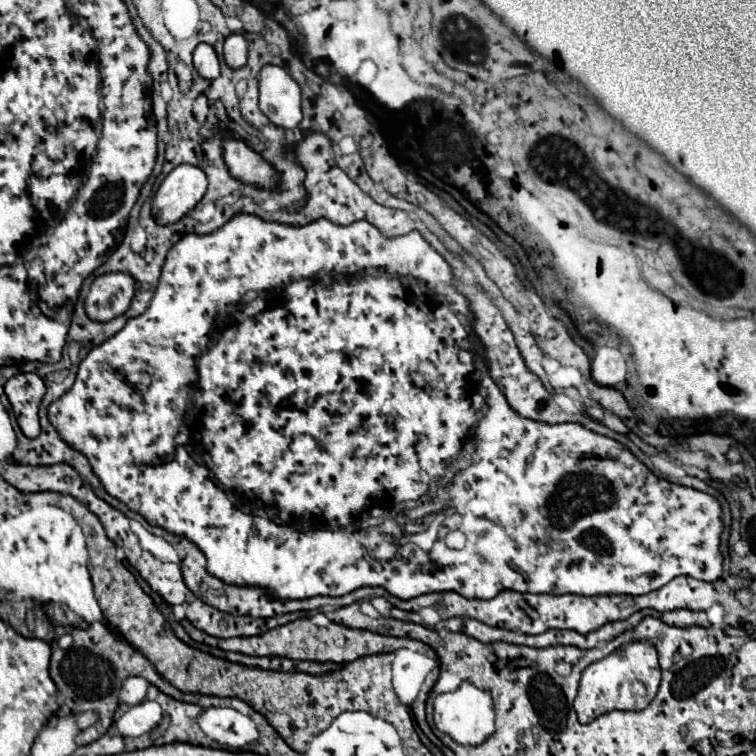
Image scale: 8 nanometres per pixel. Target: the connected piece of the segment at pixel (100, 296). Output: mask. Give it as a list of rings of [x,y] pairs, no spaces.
[[[112,272],[98,276],[86,296],[84,308],[90,320],[108,322],[124,314],[134,298],[134,280],[130,274]]]

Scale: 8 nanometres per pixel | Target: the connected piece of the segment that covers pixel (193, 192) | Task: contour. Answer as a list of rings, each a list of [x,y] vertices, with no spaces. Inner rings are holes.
[[[180,164],[174,168],[152,200],[152,216],[158,224],[174,224],[184,218],[206,192],[206,174],[198,166]]]

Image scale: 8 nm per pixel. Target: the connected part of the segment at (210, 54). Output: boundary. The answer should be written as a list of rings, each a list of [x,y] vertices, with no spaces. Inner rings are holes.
[[[198,44],[194,50],[194,68],[202,78],[218,78],[220,76],[220,62],[210,44]]]

